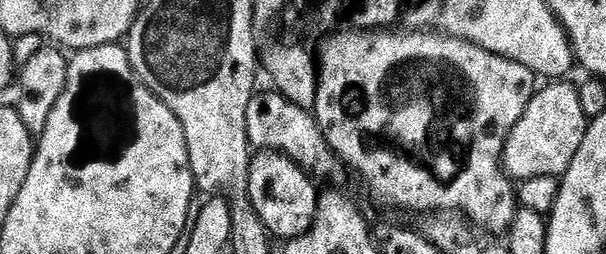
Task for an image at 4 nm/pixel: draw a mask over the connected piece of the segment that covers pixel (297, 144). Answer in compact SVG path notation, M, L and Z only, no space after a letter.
M275 90L257 91L246 106L246 134L253 149L278 152L307 170L313 177L340 176L346 172L345 165L328 145L324 131L318 126L315 115L307 108L299 108L280 92Z

